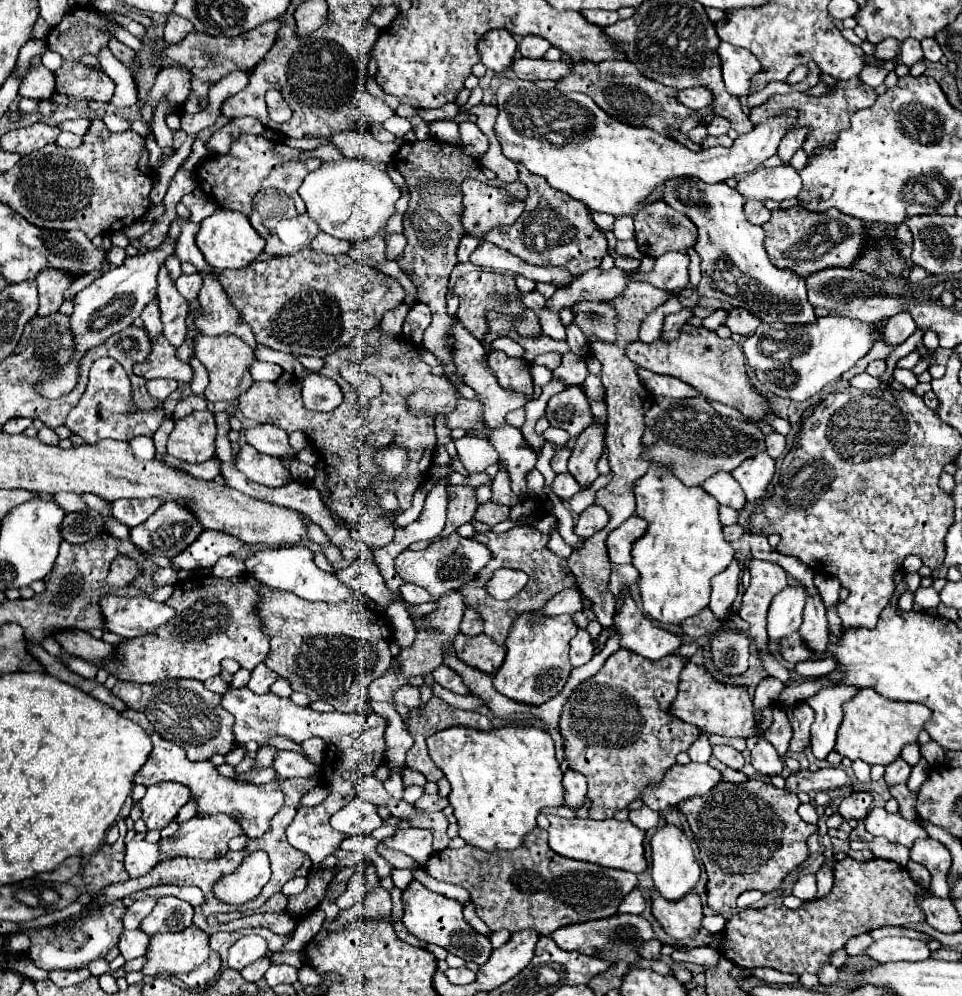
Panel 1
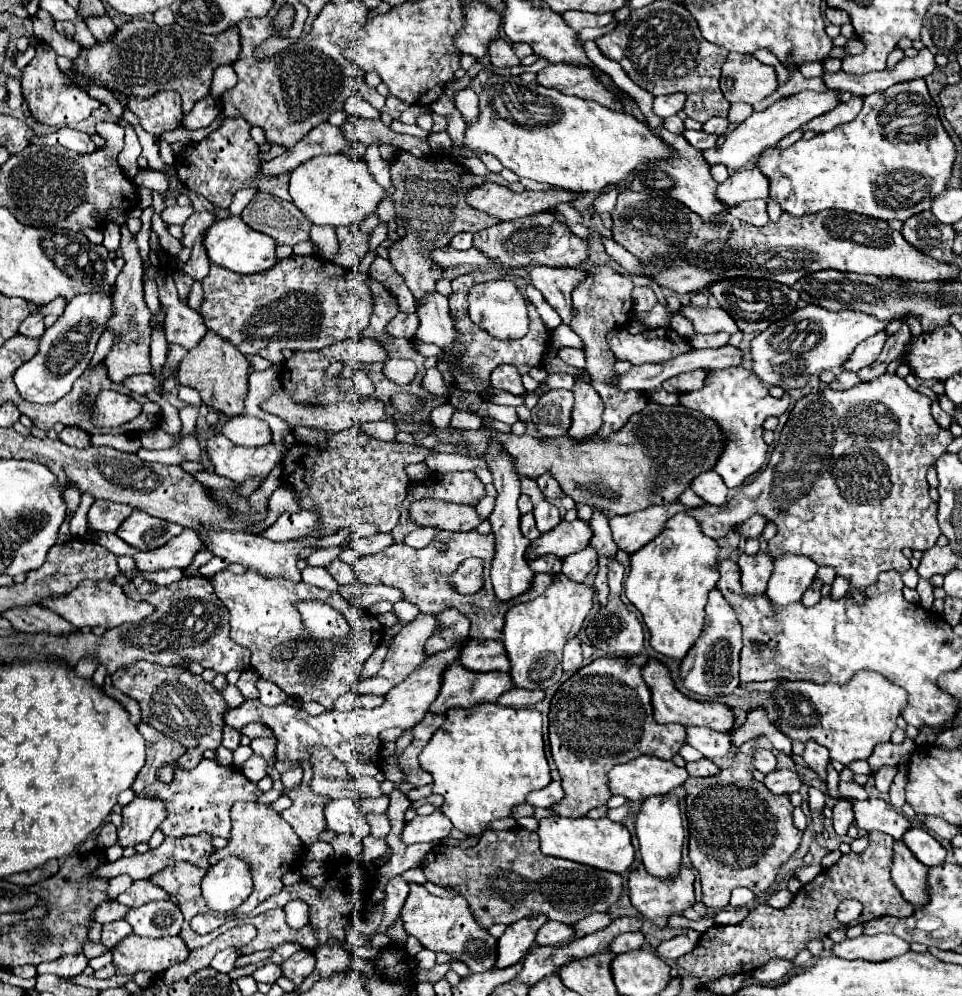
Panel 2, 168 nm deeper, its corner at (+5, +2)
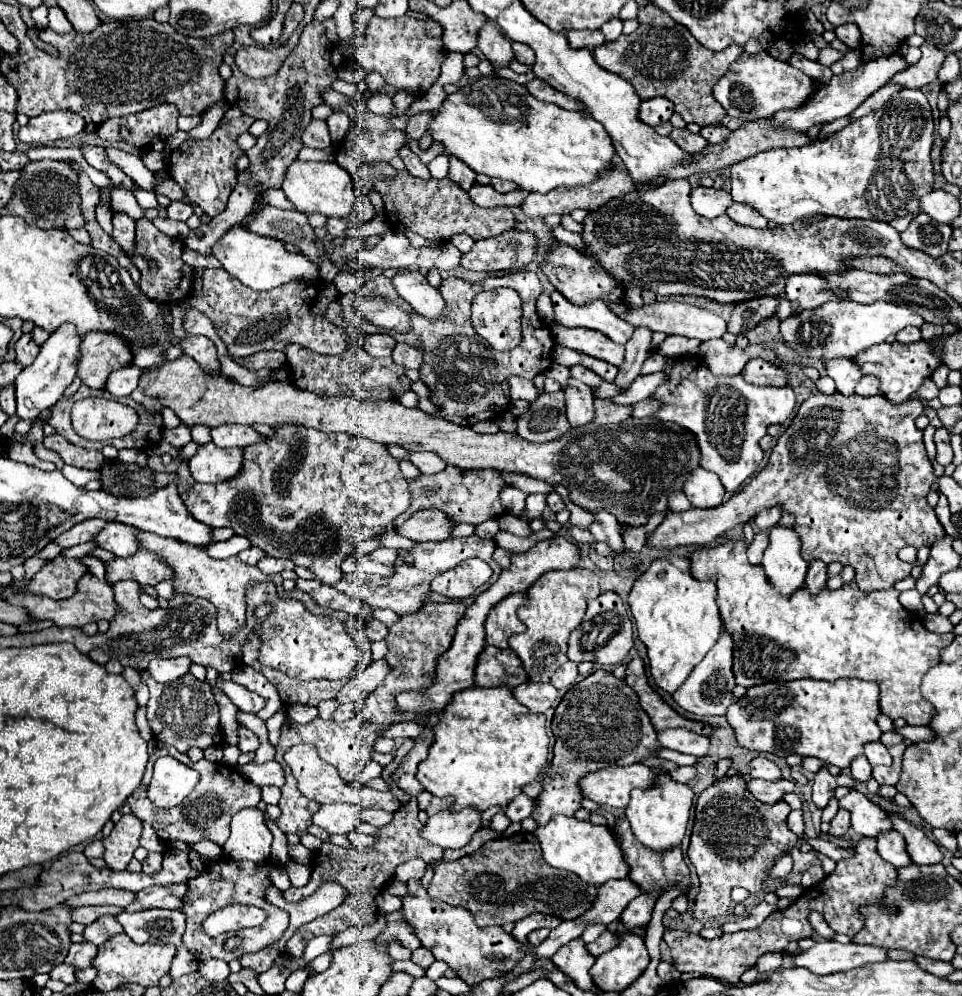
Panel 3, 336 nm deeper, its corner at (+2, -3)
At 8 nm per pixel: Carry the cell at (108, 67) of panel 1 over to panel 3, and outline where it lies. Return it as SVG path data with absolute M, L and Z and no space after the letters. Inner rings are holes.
M59 6L49 8L49 28L55 30L57 34L69 34L69 32L73 32L71 22L67 22L67 16L63 14L63 10Z

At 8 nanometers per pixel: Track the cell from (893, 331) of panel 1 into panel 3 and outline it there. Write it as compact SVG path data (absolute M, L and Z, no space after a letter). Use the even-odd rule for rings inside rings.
M833 358L833 360L823 360L827 368L827 376L831 376L837 384L837 390L845 396L853 394L857 382L861 380L861 370L855 366L855 360L849 358Z

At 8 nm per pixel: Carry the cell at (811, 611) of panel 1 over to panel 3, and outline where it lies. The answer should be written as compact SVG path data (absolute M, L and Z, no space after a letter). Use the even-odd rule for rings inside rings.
M813 562L809 572L807 572L807 578L805 578L805 586L811 594L817 594L819 588L823 588L827 582L827 564L823 562Z

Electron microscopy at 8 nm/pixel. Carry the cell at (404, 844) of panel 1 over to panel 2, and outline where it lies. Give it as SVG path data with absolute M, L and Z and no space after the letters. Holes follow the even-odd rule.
M434 811L426 817L416 815L410 823L406 823L404 833L402 833L402 841L412 845L412 843L432 843L436 839L446 839L452 831L452 821L442 813L442 811Z

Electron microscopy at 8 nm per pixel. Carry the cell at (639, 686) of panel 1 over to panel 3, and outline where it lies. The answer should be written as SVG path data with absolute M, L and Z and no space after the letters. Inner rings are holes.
M605 668L595 670L591 676L587 676L579 684L573 684L571 690L567 690L561 704L555 708L551 730L553 730L553 736L555 736L555 748L553 748L555 756L553 756L549 770L545 772L543 794L537 798L537 808L533 812L533 818L539 822L539 826L547 824L555 814L573 816L581 808L583 792L579 790L579 782L587 774L601 770L603 766L637 764L643 758L657 756L657 752L661 748L659 740L657 740L657 732L651 726L647 712L641 710L641 706L639 706L639 696L635 694L635 690L631 690L631 686L627 686L627 682L623 678L613 676L613 672L605 670Z

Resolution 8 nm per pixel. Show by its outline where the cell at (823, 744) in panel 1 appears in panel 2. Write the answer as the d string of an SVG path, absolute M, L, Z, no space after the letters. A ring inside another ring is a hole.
M808 741L806 743L806 751L804 751L804 761L806 765L818 773L818 777L822 781L826 781L826 767L830 763L830 755L828 755L828 749L816 745L816 741Z

